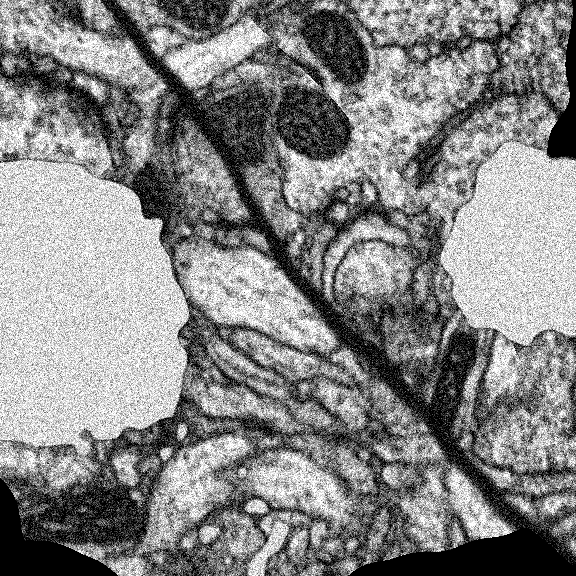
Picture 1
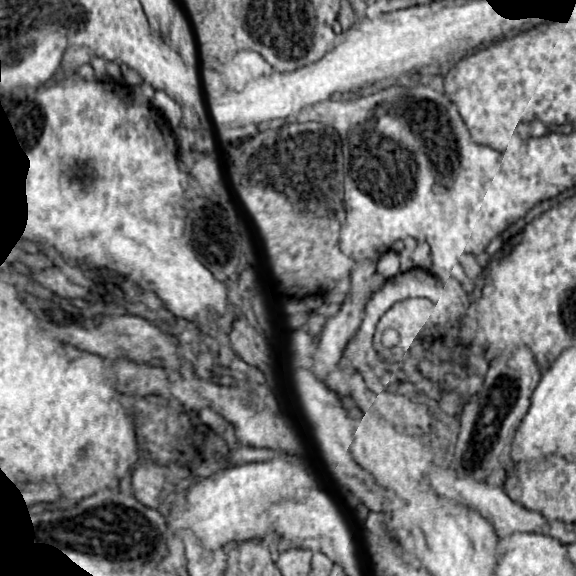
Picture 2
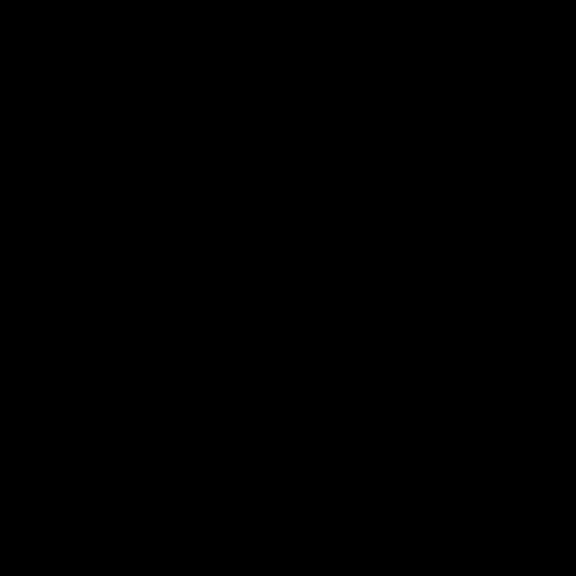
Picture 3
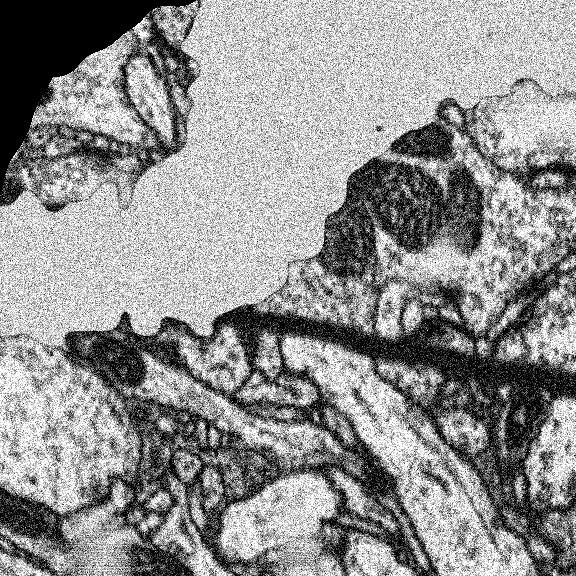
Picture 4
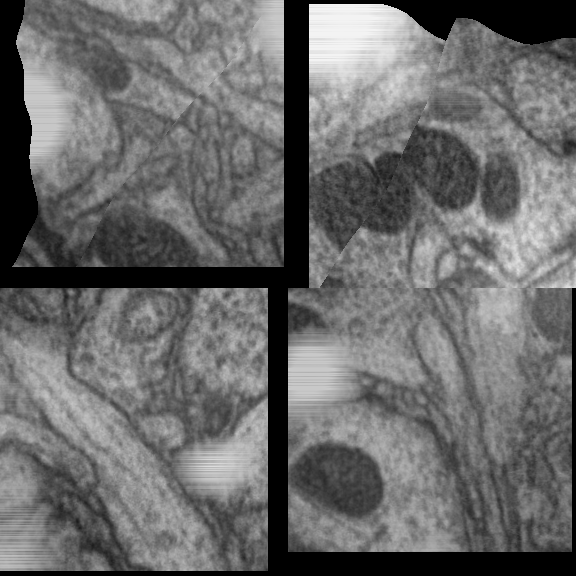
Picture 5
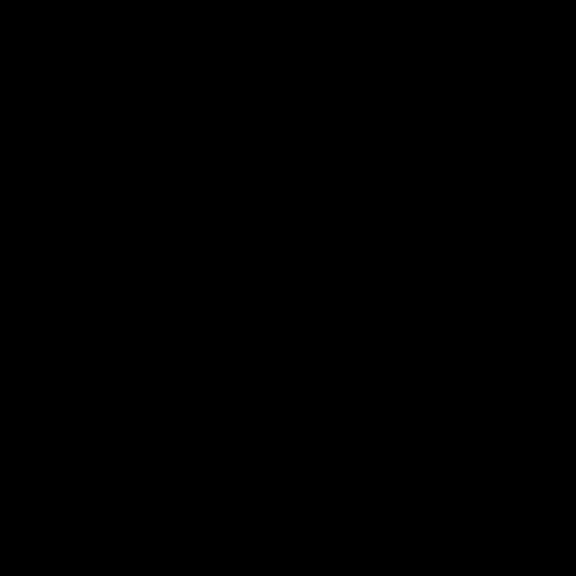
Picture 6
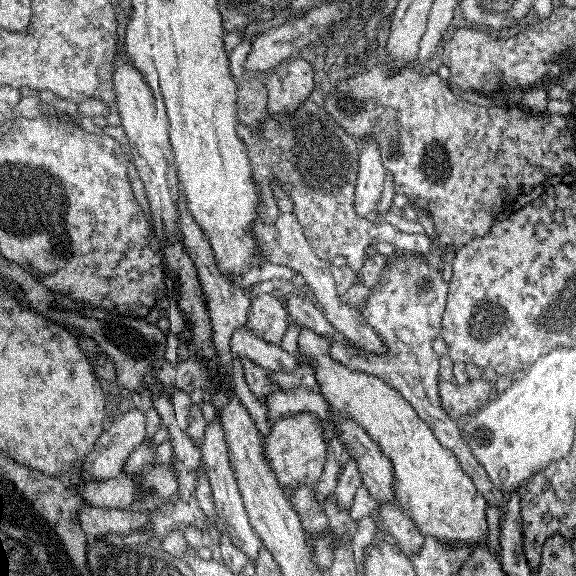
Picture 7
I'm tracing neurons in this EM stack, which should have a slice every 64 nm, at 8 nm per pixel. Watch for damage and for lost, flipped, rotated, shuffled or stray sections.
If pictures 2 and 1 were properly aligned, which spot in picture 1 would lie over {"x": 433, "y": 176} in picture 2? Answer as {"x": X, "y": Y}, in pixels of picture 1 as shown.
{"x": 341, "y": 86}

